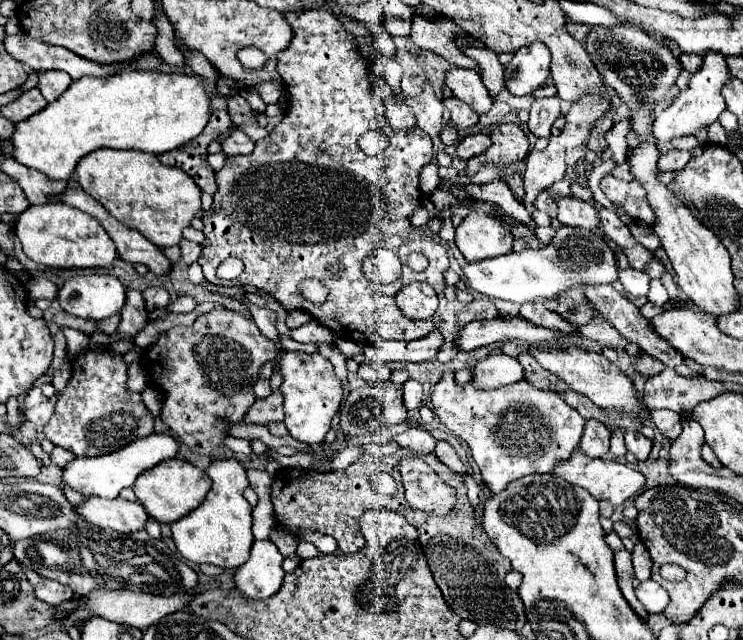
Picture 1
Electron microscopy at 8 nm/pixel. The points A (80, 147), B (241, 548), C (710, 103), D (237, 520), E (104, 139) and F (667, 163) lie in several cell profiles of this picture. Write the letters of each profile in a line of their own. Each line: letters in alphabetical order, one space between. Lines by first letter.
A E
B D
C
F

